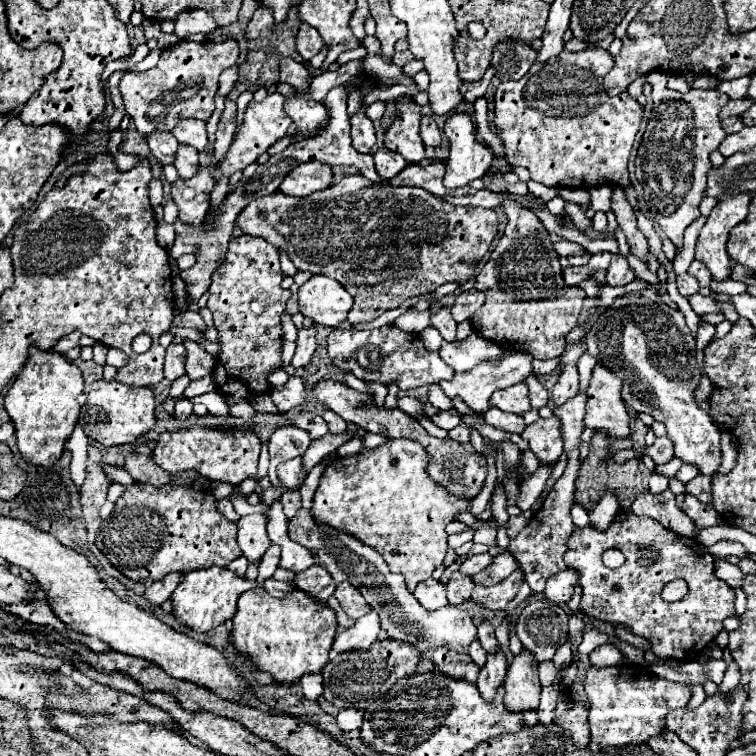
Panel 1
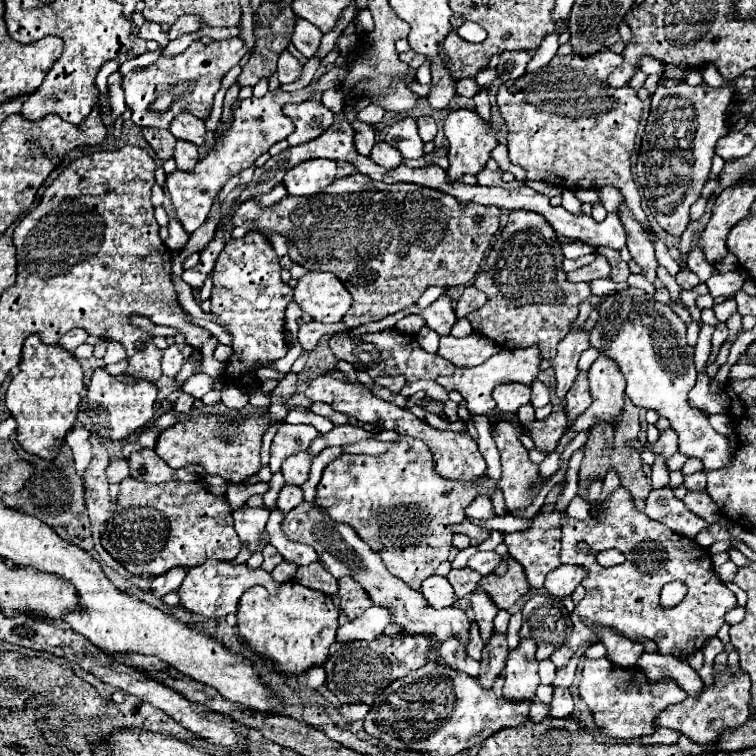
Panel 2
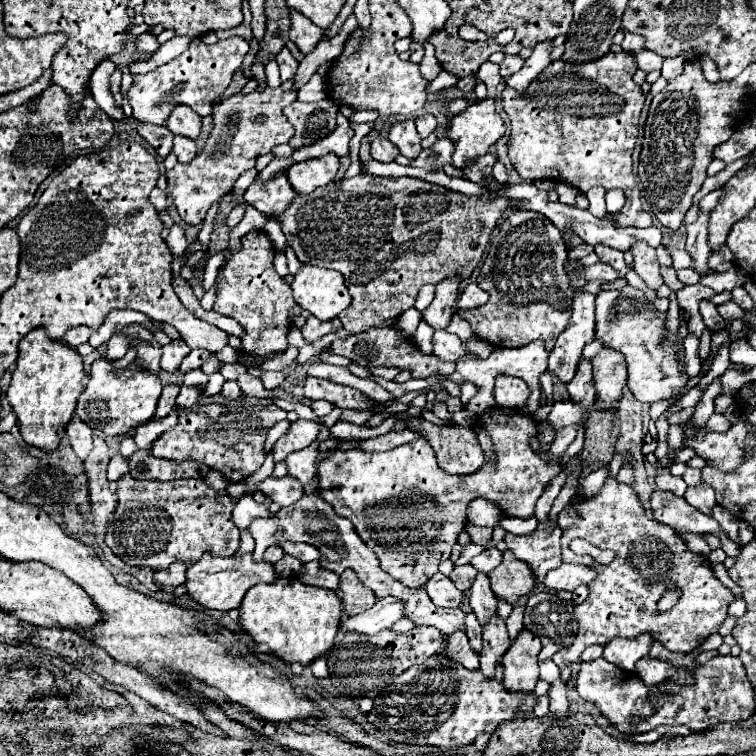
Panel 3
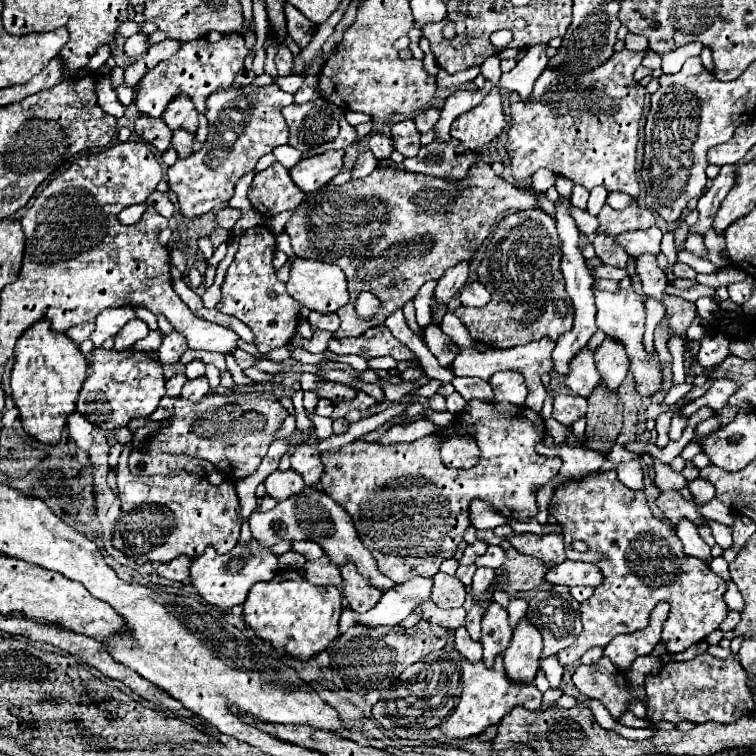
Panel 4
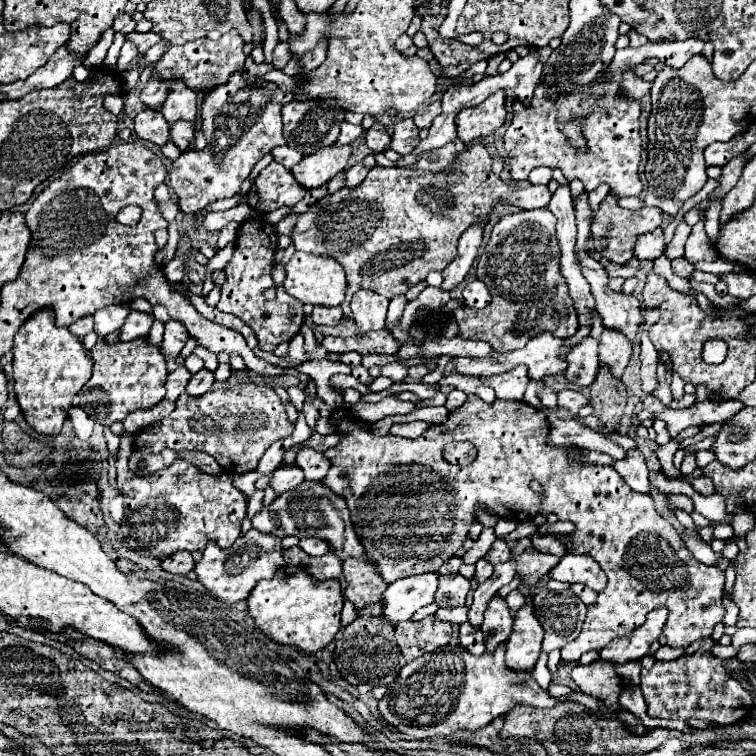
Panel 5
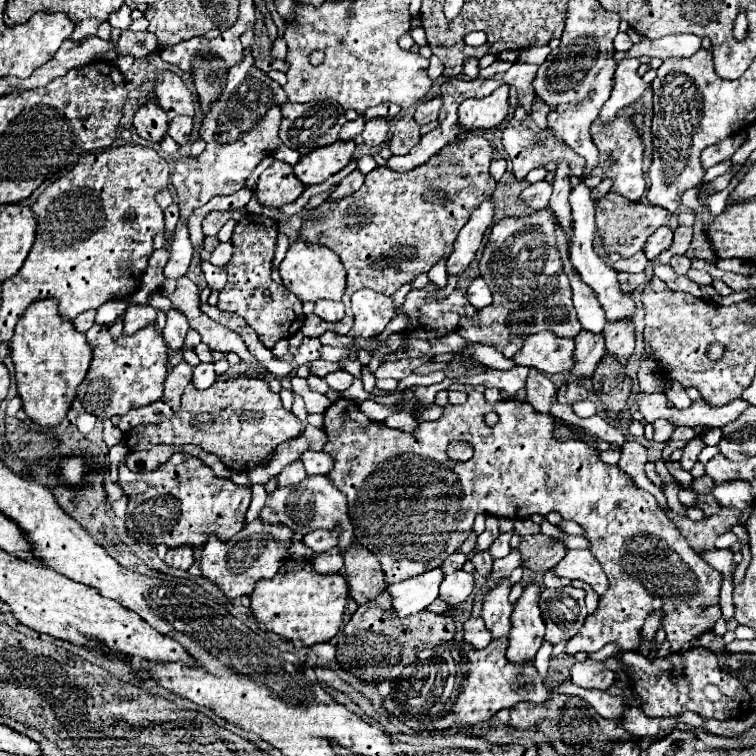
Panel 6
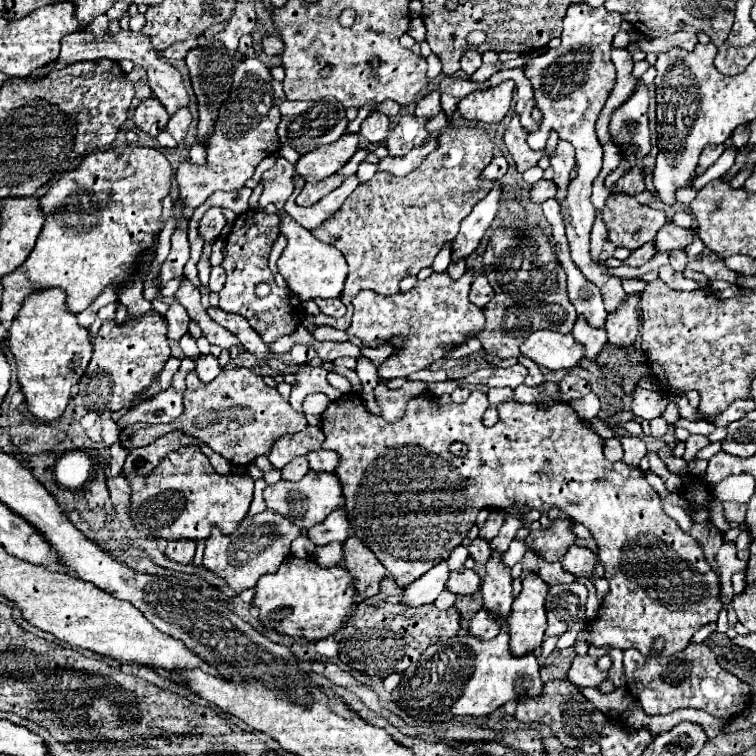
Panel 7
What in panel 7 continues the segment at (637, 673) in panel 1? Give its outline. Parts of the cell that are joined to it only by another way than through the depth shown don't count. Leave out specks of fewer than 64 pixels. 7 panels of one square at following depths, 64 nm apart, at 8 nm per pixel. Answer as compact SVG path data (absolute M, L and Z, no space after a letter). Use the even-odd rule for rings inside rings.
M584 654L574 658L572 668L568 672L568 680L578 686L598 686L602 680L606 680L606 672L600 672L596 668L596 660Z

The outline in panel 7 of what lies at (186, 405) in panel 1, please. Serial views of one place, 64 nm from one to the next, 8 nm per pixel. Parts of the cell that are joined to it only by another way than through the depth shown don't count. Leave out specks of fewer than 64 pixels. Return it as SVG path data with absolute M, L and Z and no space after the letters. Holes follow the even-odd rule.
M204 354L204 356L198 356L198 360L196 360L196 372L198 372L200 380L208 382L208 380L214 380L222 372L222 366L218 364L216 356Z

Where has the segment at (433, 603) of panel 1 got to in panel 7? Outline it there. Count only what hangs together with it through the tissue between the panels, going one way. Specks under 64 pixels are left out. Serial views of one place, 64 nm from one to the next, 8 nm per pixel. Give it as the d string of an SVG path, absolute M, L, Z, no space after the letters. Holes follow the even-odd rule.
M460 568L450 572L450 580L446 584L446 590L454 594L474 594L480 588L480 576L474 570Z

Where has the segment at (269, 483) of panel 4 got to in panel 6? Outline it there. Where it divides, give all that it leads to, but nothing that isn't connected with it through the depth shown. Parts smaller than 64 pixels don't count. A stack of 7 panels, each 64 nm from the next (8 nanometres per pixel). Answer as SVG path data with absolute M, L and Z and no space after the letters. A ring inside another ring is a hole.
M294 460L292 464L288 464L280 474L278 474L278 486L290 486L290 484L298 484L300 480L304 480L308 474L304 470L302 460Z

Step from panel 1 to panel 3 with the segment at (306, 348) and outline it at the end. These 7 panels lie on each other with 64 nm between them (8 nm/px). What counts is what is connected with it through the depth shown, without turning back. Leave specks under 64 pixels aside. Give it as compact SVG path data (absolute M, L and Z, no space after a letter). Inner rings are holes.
M310 316L308 322L306 322L306 326L302 328L302 334L304 334L304 338L306 338L308 342L314 342L314 340L322 338L324 334L336 332L336 330L340 330L340 328L342 328L342 322L340 322L338 318L332 318L332 320L322 322L322 320L318 320L316 316Z

